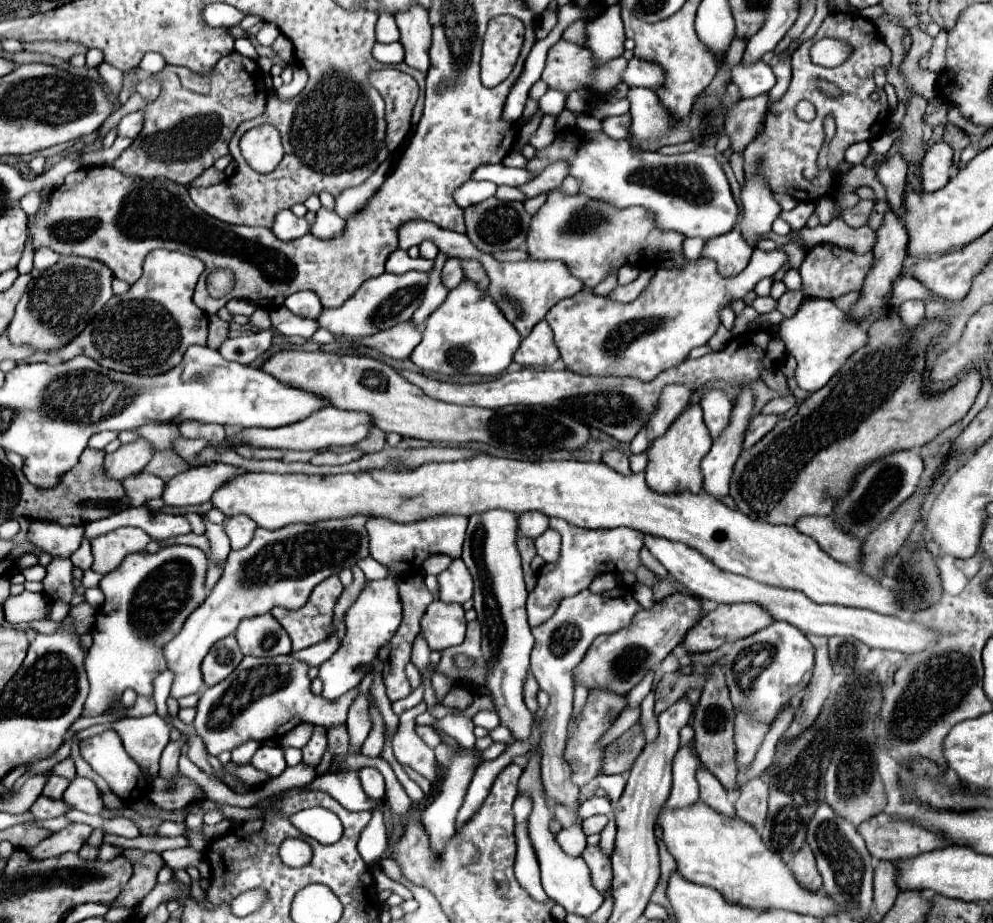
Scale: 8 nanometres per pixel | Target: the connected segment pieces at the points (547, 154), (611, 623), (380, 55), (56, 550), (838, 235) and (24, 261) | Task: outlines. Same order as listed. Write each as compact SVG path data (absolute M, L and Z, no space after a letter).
M571 127L557 133L549 147L539 149L535 157L527 161L525 169L539 175L557 161L569 165L569 175L579 181L579 193L595 201L609 201L609 205L617 205L617 209L643 207L651 213L659 229L677 231L683 237L719 237L729 233L739 217L729 181L713 155L697 151L681 155L635 151L627 139L611 139L605 131L585 133Z
M615 587L615 589L601 593L601 595L595 595L589 589L585 589L573 597L565 597L559 603L553 617L547 619L543 625L533 629L535 647L531 651L531 673L537 679L539 687L551 697L551 701L545 709L545 717L541 721L541 743L539 743L539 749L543 753L541 773L543 773L543 785L545 785L547 795L551 799L563 803L563 805L571 805L573 813L577 817L577 823L573 827L561 829L557 835L559 845L569 855L581 855L583 849L587 847L585 833L581 829L581 817L577 815L577 811L579 811L579 787L569 781L569 765L563 759L567 725L569 725L569 719L573 713L573 685L575 685L573 671L581 663L581 659L585 657L585 653L587 653L587 649L595 637L605 635L605 633L615 633L621 627L627 627L639 607L641 605L635 601L629 587Z
M375 43L373 47L373 57L381 63L387 65L395 65L403 61L403 47L399 43L391 43L391 45L383 45L383 43Z
M31 519L29 541L51 557L71 557L83 539L83 525L57 525L55 521Z
M833 219L829 225L817 225L813 229L803 227L803 229L795 231L795 239L805 249L811 249L821 243L833 243L833 245L851 249L855 253L867 253L873 249L875 231L867 225L853 229L843 219Z
M28 235L28 238L25 243L24 251L22 257L18 263L17 270L19 274L28 274L33 269L33 255L34 252L31 248L31 236Z

